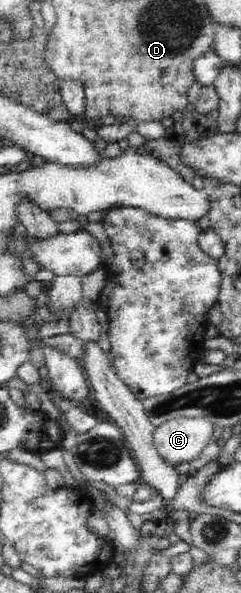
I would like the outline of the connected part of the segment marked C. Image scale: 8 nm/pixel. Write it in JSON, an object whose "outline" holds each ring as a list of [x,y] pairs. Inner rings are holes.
{"outline":[[[176,417],[168,419],[163,425],[156,427],[152,435],[152,444],[163,463],[173,469],[181,462],[191,463],[202,456],[202,450],[211,442],[213,424],[203,417]]]}

